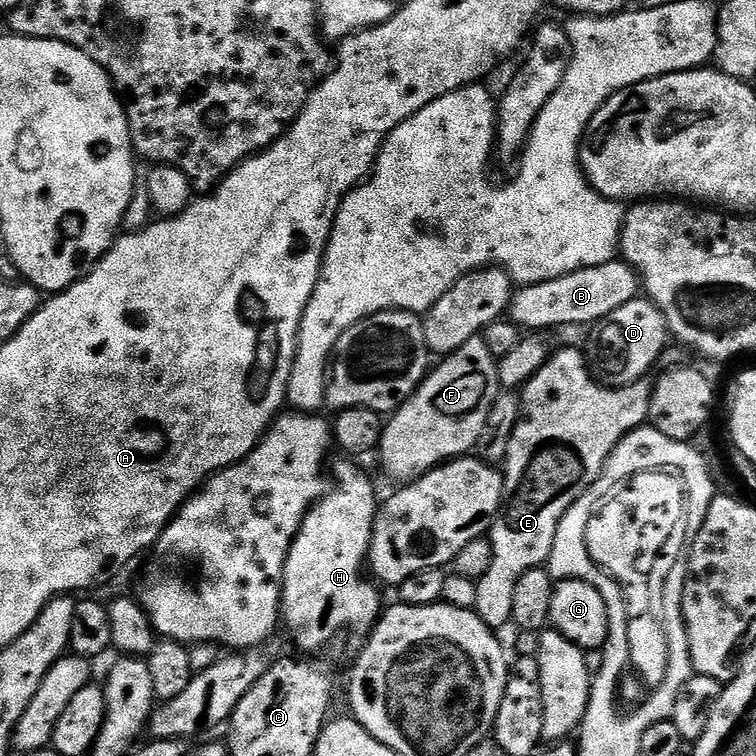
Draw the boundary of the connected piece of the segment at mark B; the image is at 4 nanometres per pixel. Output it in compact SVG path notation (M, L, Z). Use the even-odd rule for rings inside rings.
M617 258L602 266L590 266L537 284L525 284L513 295L510 319L521 330L553 330L563 324L592 324L602 322L618 306L637 299L642 281L636 269Z

